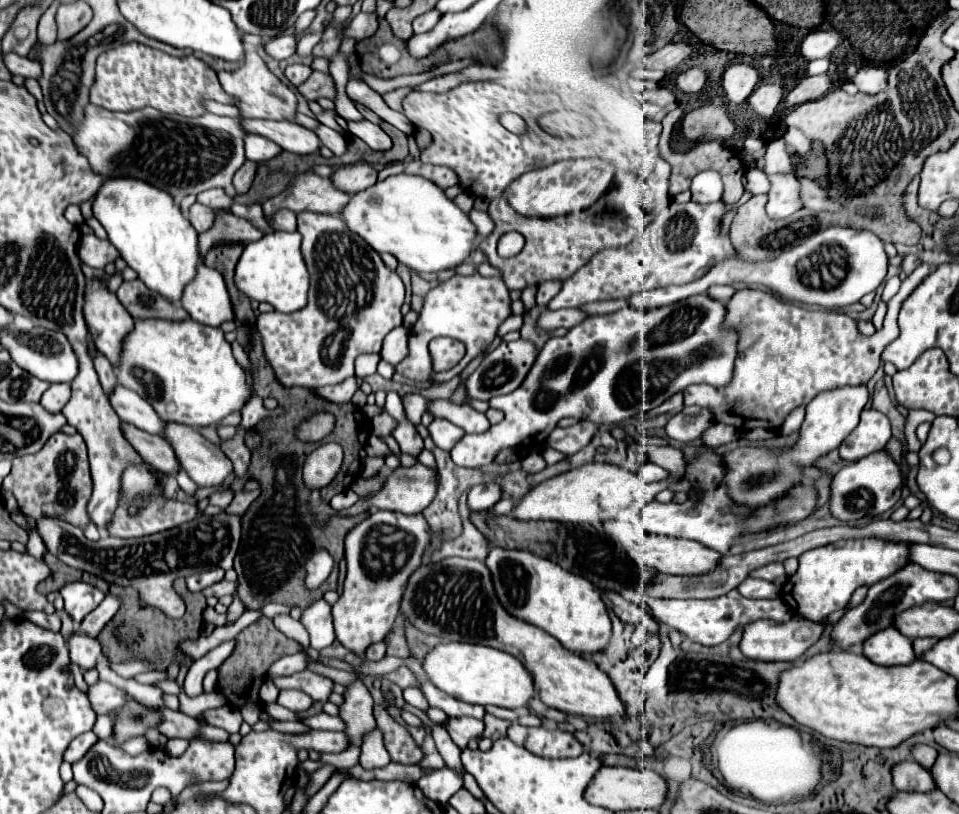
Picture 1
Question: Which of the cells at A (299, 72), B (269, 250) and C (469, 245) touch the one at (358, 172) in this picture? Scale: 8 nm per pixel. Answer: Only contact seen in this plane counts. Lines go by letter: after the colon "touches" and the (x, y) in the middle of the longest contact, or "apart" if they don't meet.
A: apart
B: apart
C: touches (364, 189)

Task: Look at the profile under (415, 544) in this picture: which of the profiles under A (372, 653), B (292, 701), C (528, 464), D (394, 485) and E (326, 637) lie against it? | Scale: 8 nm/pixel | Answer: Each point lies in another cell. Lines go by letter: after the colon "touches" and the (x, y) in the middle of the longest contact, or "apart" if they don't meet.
A: touches (370, 645)
B: apart
C: apart
D: touches (400, 512)
E: touches (333, 623)

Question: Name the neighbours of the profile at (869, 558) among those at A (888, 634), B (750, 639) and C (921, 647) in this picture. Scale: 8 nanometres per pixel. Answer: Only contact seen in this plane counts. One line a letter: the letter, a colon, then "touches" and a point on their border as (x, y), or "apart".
A: apart
B: touches (811, 619)
C: apart

